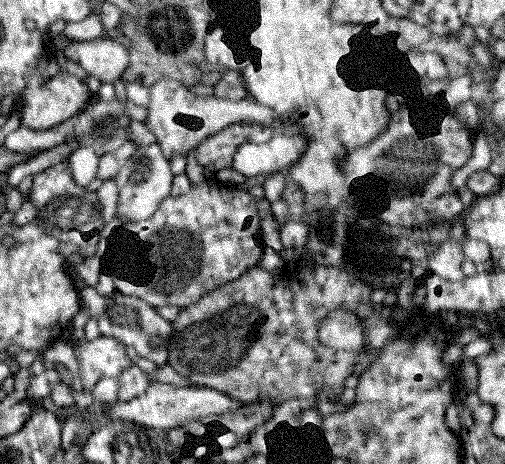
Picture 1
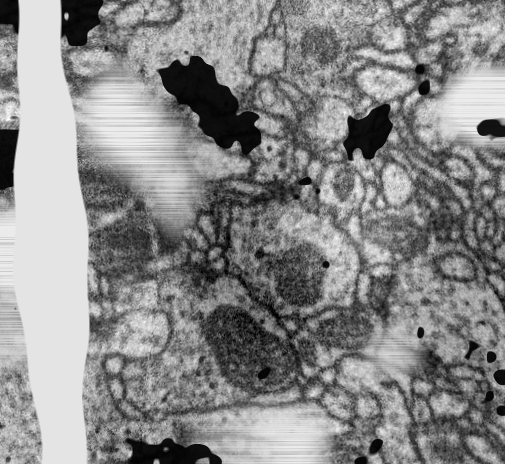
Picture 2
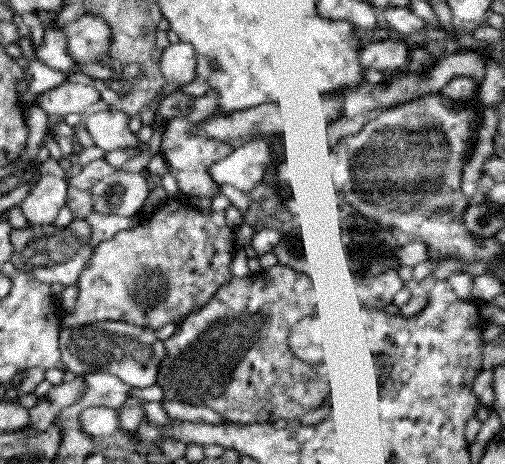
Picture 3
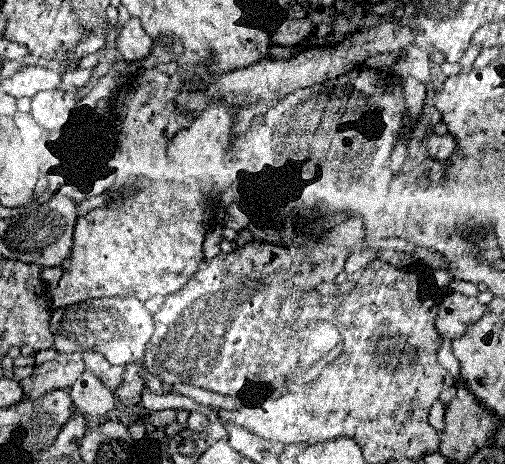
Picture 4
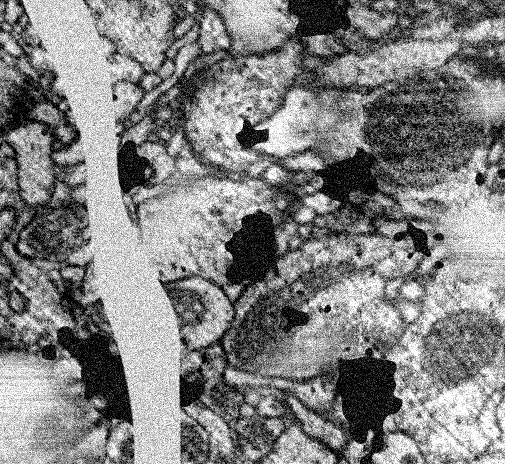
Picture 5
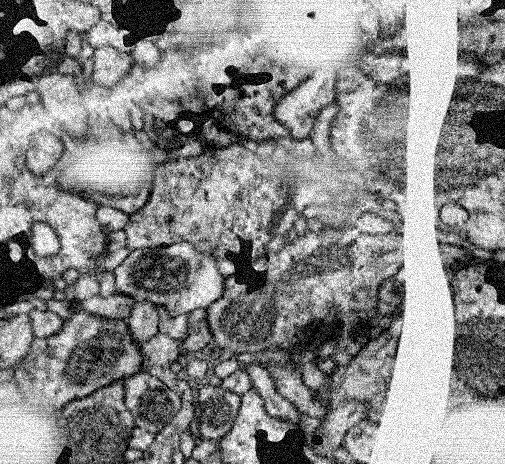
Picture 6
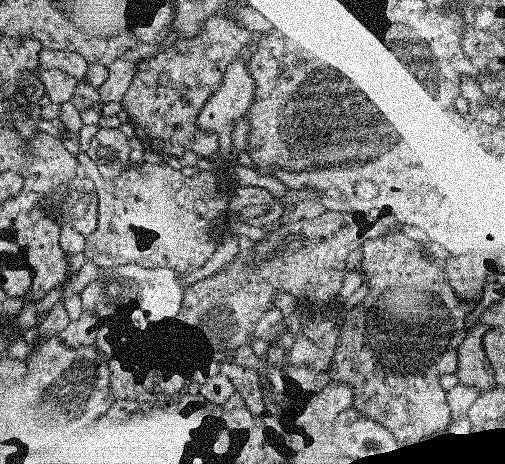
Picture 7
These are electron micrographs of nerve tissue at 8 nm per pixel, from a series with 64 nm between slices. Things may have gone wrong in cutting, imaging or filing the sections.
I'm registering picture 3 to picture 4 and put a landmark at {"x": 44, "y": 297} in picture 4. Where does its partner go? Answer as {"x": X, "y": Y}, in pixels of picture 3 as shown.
{"x": 57, "y": 315}

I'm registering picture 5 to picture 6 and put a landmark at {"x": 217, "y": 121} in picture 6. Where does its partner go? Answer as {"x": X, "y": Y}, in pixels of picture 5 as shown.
{"x": 193, "y": 153}

